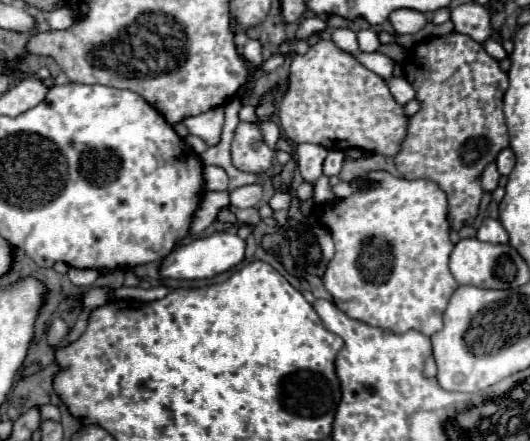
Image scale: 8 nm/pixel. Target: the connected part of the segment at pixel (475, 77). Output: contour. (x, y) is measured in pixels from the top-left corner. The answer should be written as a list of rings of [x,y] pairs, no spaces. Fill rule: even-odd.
[[[463,33],[429,37],[407,51],[403,59],[405,79],[415,89],[421,109],[409,117],[407,133],[399,153],[393,157],[405,179],[431,179],[447,195],[449,229],[459,231],[477,217],[483,197],[481,173],[495,161],[499,151],[509,147],[503,119],[503,95],[507,73],[487,55],[481,43]]]

